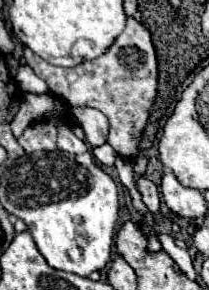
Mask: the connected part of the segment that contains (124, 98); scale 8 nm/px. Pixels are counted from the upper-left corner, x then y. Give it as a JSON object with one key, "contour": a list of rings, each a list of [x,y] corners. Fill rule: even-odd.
{"contour":[[[128,17],[126,29],[116,37],[116,41],[108,47],[106,53],[92,61],[84,61],[76,67],[62,69],[56,65],[50,65],[36,53],[32,53],[30,47],[24,47],[24,59],[38,77],[42,77],[48,83],[48,89],[68,105],[88,105],[98,107],[110,121],[110,133],[108,133],[108,145],[114,147],[114,151],[120,157],[134,159],[138,157],[138,145],[142,131],[150,117],[150,107],[158,93],[158,61],[156,51],[150,39],[150,31],[136,21],[134,17]]]}

